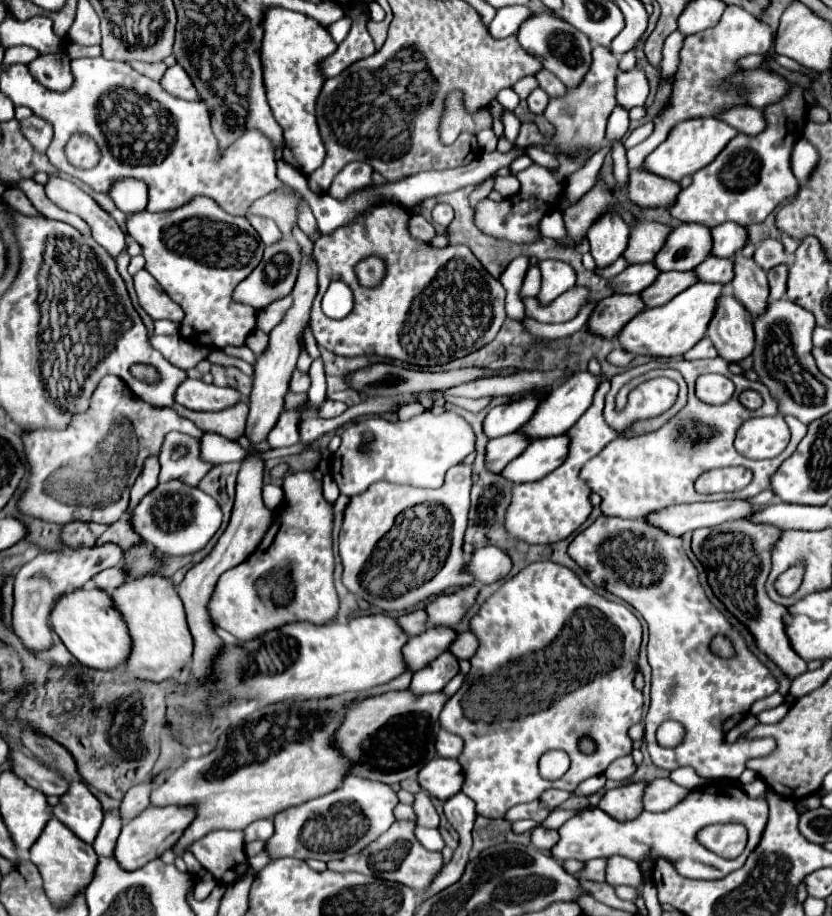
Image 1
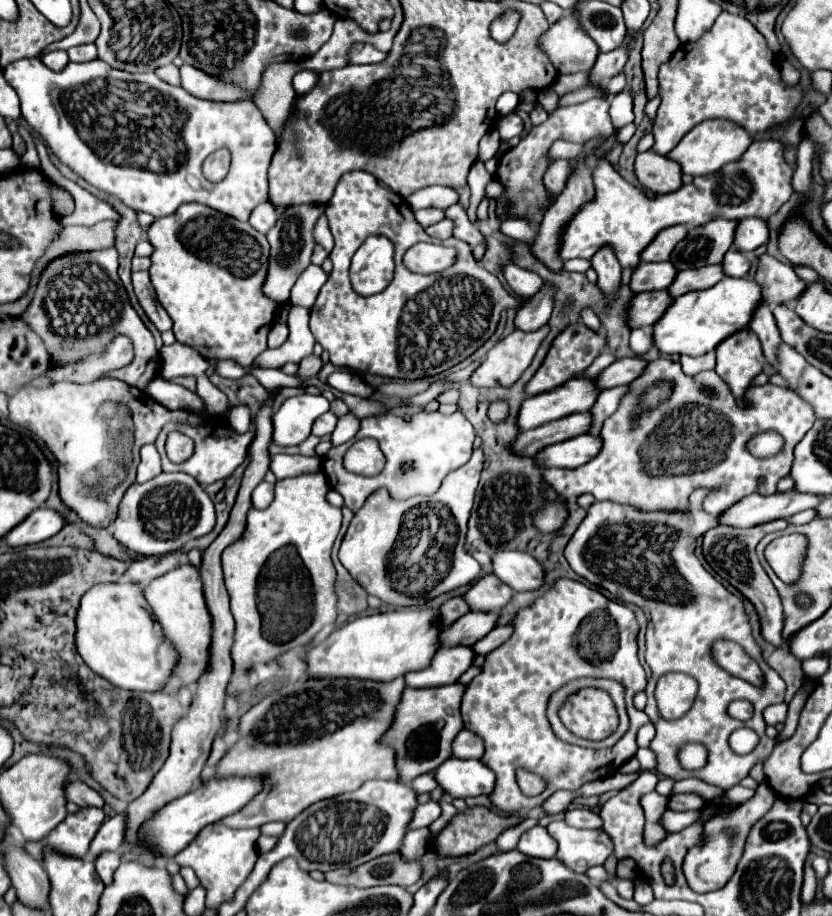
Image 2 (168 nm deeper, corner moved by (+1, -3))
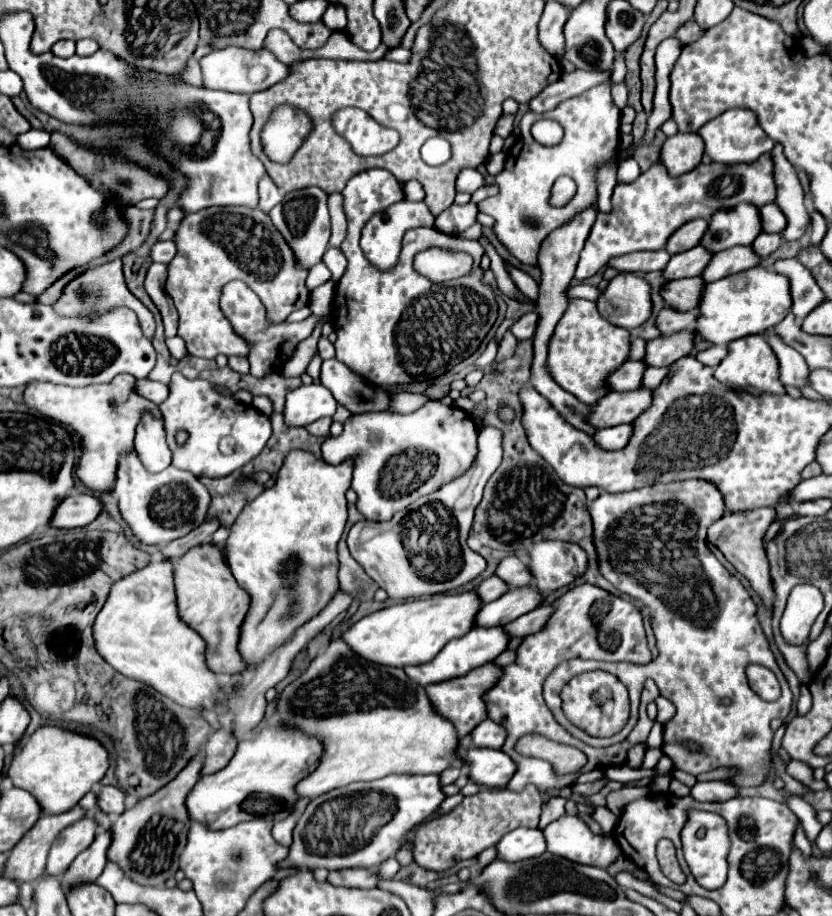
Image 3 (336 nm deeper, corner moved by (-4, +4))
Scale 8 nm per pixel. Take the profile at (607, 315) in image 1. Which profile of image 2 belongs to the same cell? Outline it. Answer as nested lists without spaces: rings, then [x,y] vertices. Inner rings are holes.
[[[665,290],[659,292],[643,292],[631,298],[629,308],[625,312],[625,324],[635,330],[641,326],[651,326],[655,320],[663,316],[663,312],[669,308],[673,302],[671,296],[667,296]]]

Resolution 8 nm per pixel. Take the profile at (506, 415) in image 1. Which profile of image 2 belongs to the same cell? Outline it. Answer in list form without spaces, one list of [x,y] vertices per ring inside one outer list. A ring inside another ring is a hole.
[[[567,380],[551,392],[525,398],[519,408],[515,426],[519,430],[531,430],[573,412],[587,412],[597,394],[599,390],[593,386],[593,380]]]

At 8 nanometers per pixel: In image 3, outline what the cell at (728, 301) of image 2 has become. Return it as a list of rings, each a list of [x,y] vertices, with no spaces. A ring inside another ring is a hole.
[[[752,267],[736,275],[714,281],[704,289],[704,297],[698,307],[696,333],[700,339],[714,345],[728,345],[734,339],[746,335],[758,335],[776,327],[792,309],[790,283],[786,275],[766,271],[764,267]]]

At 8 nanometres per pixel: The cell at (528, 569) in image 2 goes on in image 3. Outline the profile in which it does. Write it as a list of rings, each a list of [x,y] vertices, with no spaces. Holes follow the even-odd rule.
[[[540,541],[530,547],[530,571],[536,587],[544,593],[556,591],[582,577],[588,569],[586,551],[568,541]]]

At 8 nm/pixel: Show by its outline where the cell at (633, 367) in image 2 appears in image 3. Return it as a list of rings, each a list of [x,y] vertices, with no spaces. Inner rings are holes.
[[[684,329],[672,335],[660,335],[652,341],[648,341],[646,357],[650,367],[666,367],[676,363],[680,357],[686,357],[694,351],[698,341],[698,335],[694,329]]]

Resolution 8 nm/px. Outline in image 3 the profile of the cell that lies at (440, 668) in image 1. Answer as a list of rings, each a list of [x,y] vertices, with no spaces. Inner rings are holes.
[[[474,627],[464,637],[452,639],[430,663],[404,667],[404,673],[408,677],[412,677],[412,681],[416,681],[418,685],[432,685],[432,683],[454,679],[454,677],[462,677],[462,675],[470,673],[472,669],[476,669],[476,667],[492,663],[502,651],[506,651],[508,641],[510,641],[510,637],[504,631],[504,627]]]

